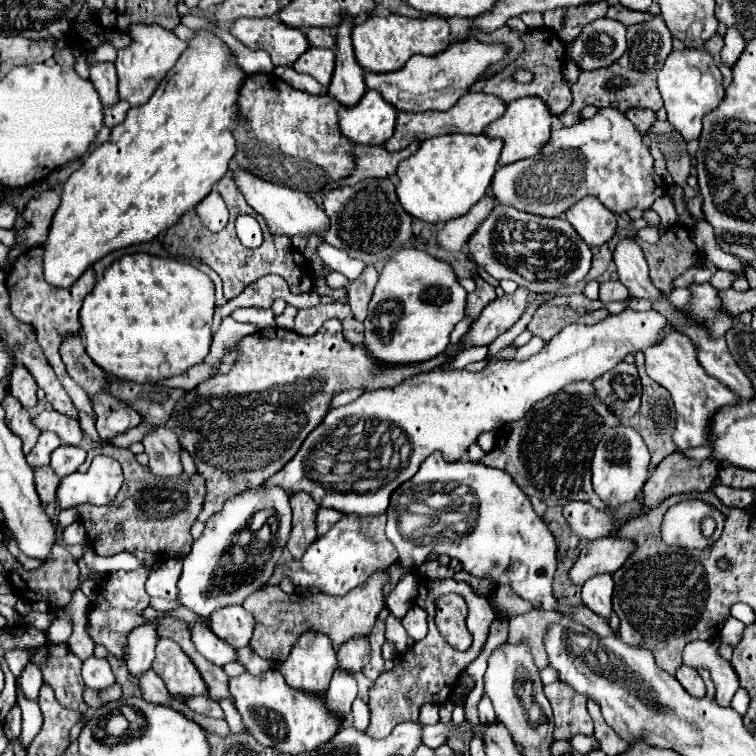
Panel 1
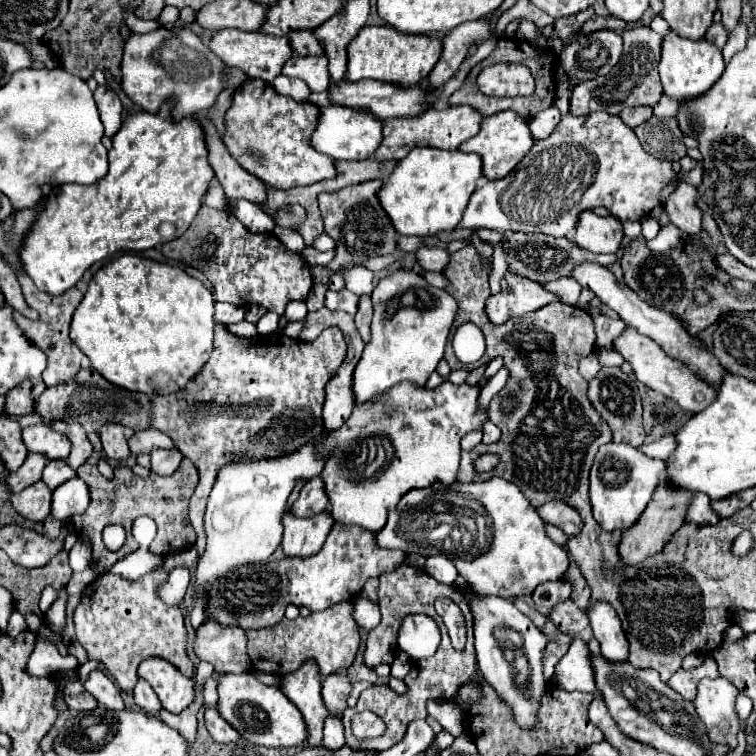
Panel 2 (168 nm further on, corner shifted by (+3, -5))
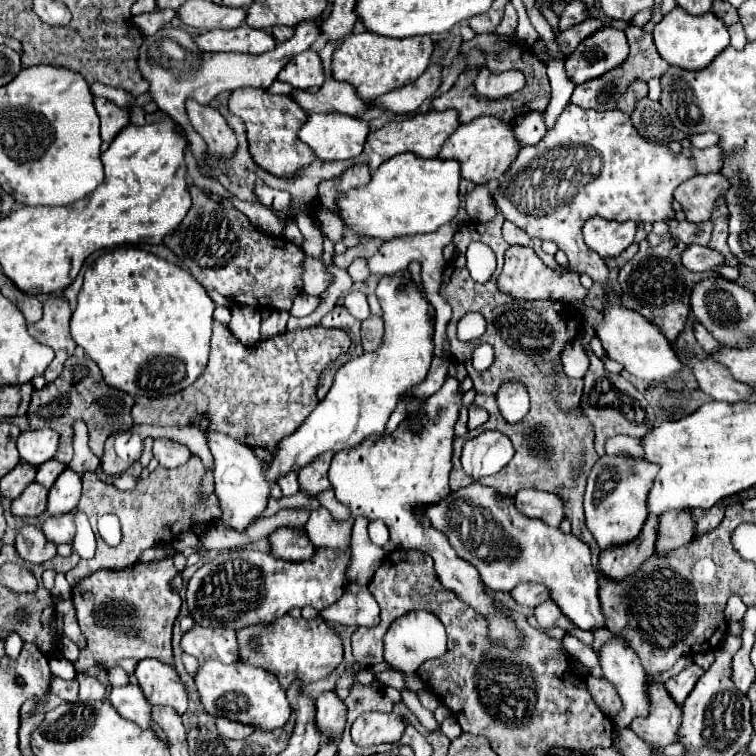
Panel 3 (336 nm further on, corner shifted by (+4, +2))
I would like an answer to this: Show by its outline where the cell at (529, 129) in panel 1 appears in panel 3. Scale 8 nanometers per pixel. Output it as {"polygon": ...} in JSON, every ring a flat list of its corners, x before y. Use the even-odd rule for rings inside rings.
{"polygon":[[482,115,474,119,472,123,460,125,456,133,450,135,450,139,444,143,438,157,442,159,458,159,462,163,462,177,468,181,474,181,478,185,488,183,490,179,500,179,500,175,510,167,510,163,516,159,520,151,520,141,514,135,514,129,510,123,492,117]]}

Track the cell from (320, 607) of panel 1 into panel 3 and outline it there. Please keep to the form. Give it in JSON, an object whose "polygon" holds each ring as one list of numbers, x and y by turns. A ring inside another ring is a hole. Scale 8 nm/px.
{"polygon":[[286,613,274,623,248,625,238,631,238,645,240,645,240,659,244,663,274,673,284,689,288,689,288,685,294,679,300,679,302,683,324,679,344,659,340,633,320,615,314,619,304,619,304,617,294,619]]}

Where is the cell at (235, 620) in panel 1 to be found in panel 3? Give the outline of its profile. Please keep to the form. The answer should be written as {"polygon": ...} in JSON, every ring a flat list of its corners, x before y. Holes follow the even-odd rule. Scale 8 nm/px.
{"polygon":[[194,625,182,635,182,649,200,661,216,659,220,663,240,661,236,631,228,627,200,627]]}

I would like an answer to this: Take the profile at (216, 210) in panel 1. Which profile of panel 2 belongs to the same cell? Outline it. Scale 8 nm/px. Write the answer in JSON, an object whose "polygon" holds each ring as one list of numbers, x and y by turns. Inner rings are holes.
{"polygon":[[211,184,207,194,205,194,205,204,207,206,213,206,213,208,223,208,225,206,225,192,221,190,219,184]]}

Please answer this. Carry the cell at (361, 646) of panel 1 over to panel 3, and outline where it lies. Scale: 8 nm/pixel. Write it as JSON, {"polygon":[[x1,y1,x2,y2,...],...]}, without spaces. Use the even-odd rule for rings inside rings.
{"polygon":[[324,691,316,699,316,723,326,737,334,741,340,739,346,723,346,705,336,691]]}

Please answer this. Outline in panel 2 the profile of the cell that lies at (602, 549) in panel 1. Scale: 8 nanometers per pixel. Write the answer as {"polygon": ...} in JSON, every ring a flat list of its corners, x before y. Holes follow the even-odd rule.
{"polygon":[[563,580,563,582,545,582,545,584,539,584,537,590,533,592,533,602,537,606,545,606,545,608,553,608,555,604,567,600,571,596,571,590,573,590,573,584]]}

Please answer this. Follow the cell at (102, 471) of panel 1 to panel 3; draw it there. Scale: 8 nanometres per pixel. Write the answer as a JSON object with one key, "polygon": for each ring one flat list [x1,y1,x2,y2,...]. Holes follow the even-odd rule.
{"polygon":[[68,467,64,473,60,473,60,477,56,479,56,483,48,493,48,511,52,515,62,515,76,509,80,493,82,493,82,479]]}

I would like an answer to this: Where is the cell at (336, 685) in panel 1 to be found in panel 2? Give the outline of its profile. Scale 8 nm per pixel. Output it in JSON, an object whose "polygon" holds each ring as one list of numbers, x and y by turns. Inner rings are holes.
{"polygon":[[327,716,323,734,325,734,325,736,323,736,323,748,327,748,327,750,339,750,341,746,345,746,345,736,343,736,341,718,337,718,337,716]]}

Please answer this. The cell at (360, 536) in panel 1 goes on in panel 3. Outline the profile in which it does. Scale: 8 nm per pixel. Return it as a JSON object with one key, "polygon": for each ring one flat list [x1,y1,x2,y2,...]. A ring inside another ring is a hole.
{"polygon":[[350,545,346,549,328,549,328,547,316,547,312,559,300,561,300,563,290,563,276,559,270,553,260,553,260,551,220,551,216,557,212,557,208,563,204,563,188,581,188,609,190,615,194,617,196,625,202,627,232,627,240,629,246,625,258,625,258,623,272,623,274,619,282,617,288,613,292,607,314,607,316,611,322,611,330,605,334,605,342,593,346,591,348,585,348,571,350,565]]}

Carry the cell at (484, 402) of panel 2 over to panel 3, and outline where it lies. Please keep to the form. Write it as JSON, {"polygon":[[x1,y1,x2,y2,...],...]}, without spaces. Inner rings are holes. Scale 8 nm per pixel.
{"polygon":[[470,405,468,413,470,413,470,421,468,421,470,429,476,429,478,425,484,425,488,421,488,411,480,409,478,405]]}

